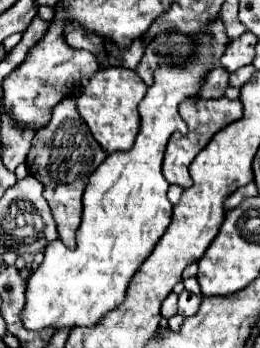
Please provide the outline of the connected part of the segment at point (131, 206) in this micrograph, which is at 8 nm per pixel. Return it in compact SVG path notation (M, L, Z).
M215 17L207 27L191 33L191 39L197 49L187 63L179 67L163 63L163 67L155 71L155 81L139 103L141 127L135 145L129 151L107 155L91 173L83 193L83 221L77 229L76 248L67 249L59 239L47 245L45 259L27 285L27 303L21 313L27 329L93 327L123 301L131 277L169 227L173 205L167 199L169 185L161 173L161 163L169 137L175 131L183 135L188 131L177 107L185 99L199 97L207 73L215 69L227 43L231 43L221 17Z

